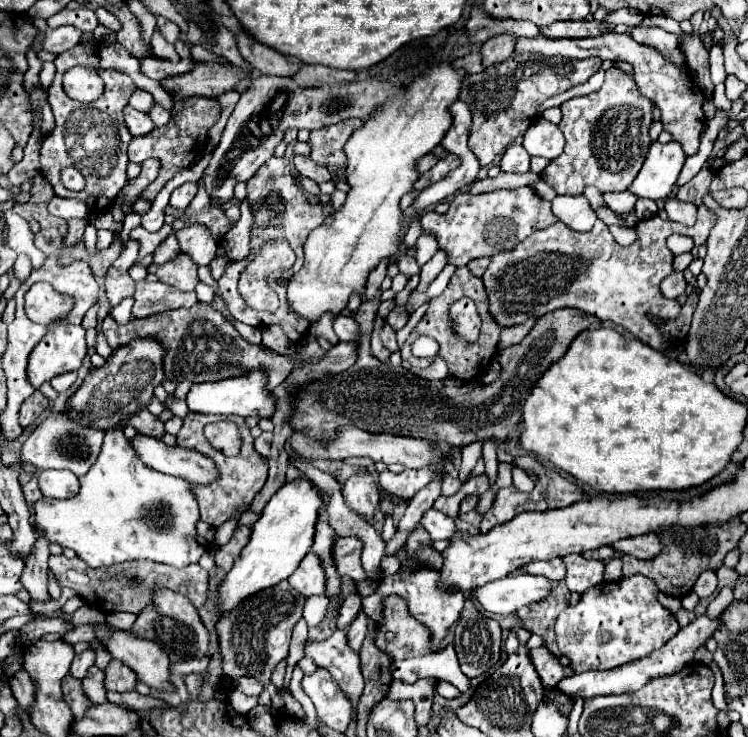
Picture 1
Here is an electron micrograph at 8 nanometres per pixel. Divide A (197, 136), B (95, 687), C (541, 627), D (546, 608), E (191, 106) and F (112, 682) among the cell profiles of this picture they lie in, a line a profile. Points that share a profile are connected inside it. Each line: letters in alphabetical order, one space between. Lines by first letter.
A E
B
C D
F

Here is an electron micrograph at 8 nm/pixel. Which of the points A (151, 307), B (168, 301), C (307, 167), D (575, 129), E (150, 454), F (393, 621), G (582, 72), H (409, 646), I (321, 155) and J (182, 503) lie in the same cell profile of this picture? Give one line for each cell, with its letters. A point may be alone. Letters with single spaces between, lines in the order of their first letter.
A B
C
D
E
F H
G
I
J

